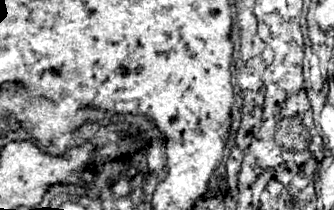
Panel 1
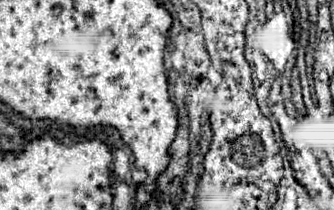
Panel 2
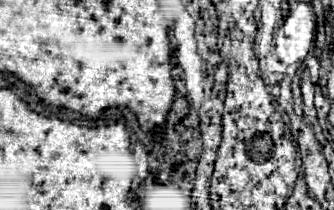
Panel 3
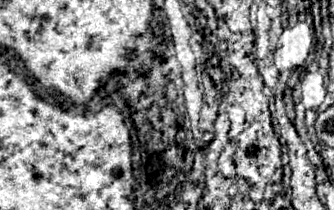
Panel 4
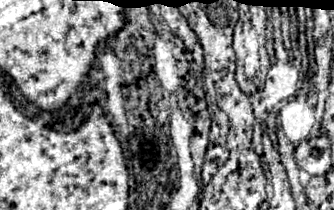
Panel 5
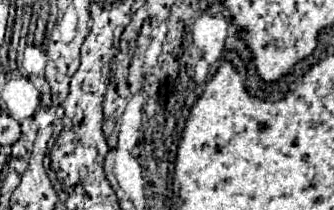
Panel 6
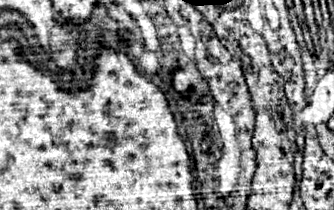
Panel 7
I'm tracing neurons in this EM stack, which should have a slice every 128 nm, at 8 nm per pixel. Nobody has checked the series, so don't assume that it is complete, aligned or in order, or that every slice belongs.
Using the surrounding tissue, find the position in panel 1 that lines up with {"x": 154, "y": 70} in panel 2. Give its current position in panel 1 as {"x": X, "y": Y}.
{"x": 201, "y": 50}

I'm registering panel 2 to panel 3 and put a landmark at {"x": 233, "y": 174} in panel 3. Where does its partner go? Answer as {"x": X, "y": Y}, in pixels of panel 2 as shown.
{"x": 219, "y": 179}

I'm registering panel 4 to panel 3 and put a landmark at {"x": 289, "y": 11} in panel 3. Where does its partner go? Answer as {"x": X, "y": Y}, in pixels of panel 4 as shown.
{"x": 290, "y": 13}

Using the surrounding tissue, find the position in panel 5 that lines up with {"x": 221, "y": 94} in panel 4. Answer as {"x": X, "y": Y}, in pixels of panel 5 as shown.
{"x": 208, "y": 119}

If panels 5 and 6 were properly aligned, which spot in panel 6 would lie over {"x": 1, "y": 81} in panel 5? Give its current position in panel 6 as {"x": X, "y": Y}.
{"x": 316, "y": 69}

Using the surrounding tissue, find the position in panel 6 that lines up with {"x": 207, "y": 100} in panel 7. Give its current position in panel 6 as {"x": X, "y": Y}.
{"x": 144, "y": 102}

